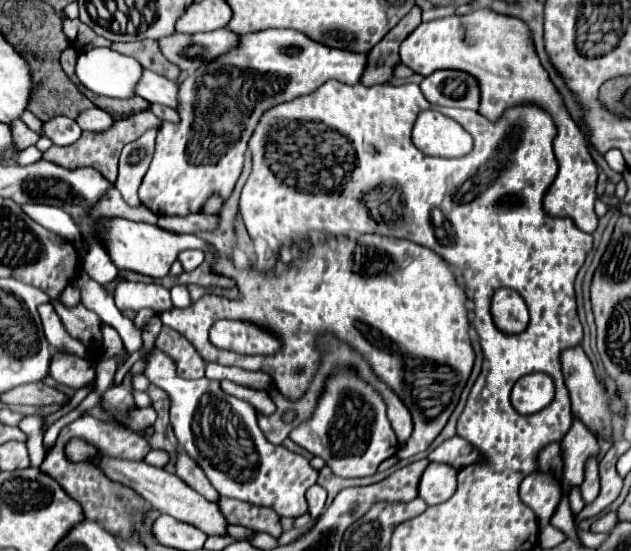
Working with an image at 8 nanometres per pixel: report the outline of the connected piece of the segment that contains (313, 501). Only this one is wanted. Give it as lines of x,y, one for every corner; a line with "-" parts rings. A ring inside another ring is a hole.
312,485
306,491
306,499
310,505
310,515
316,519
322,511
324,511
324,503
326,503
326,491
320,485

